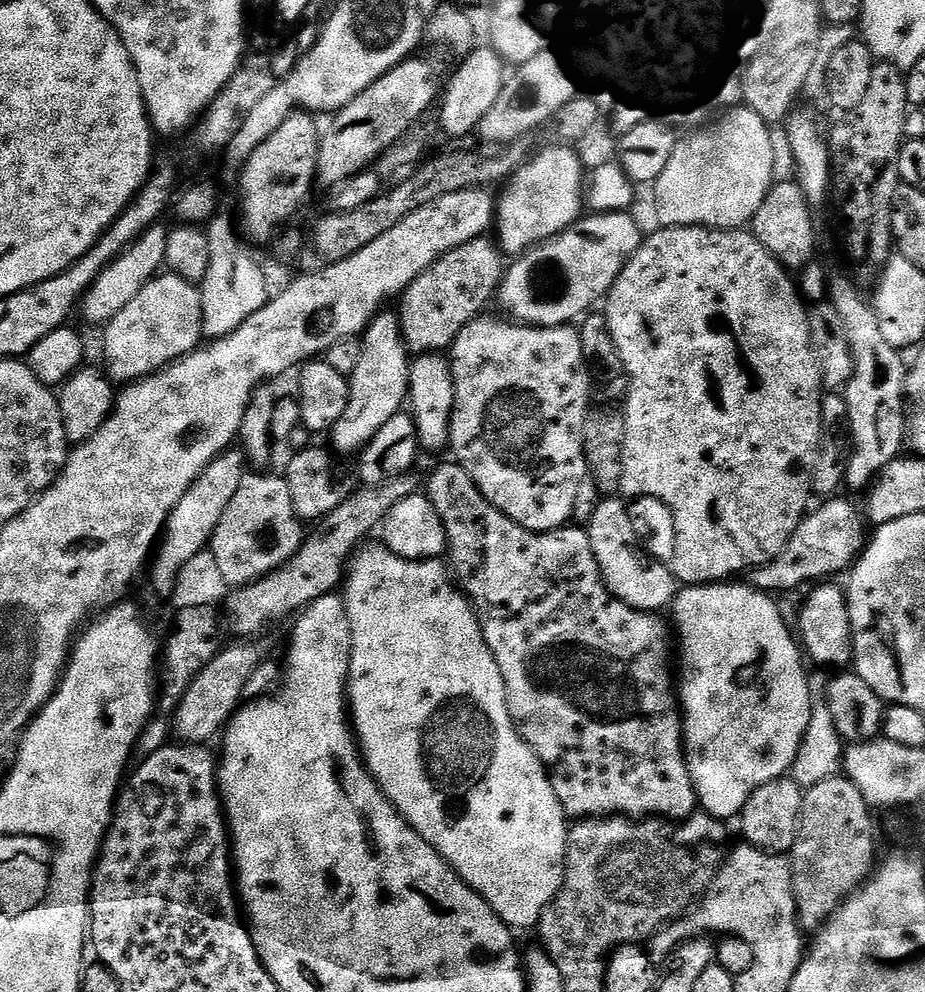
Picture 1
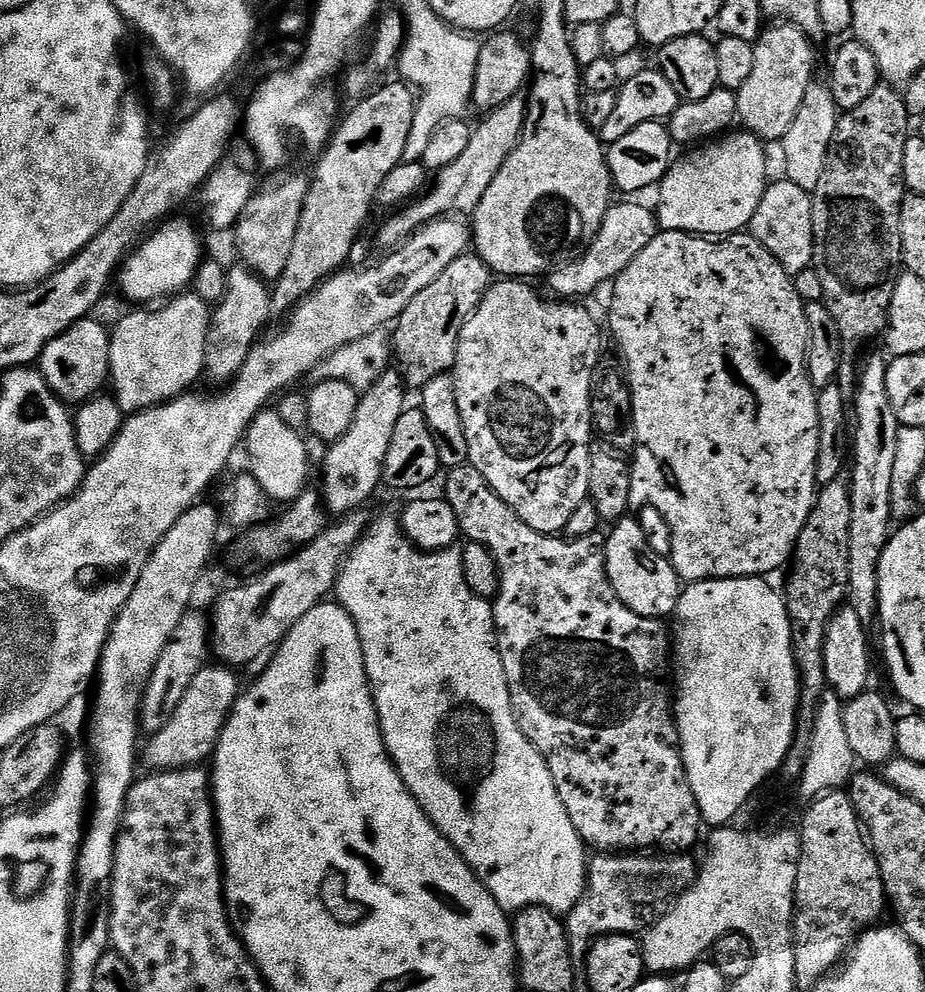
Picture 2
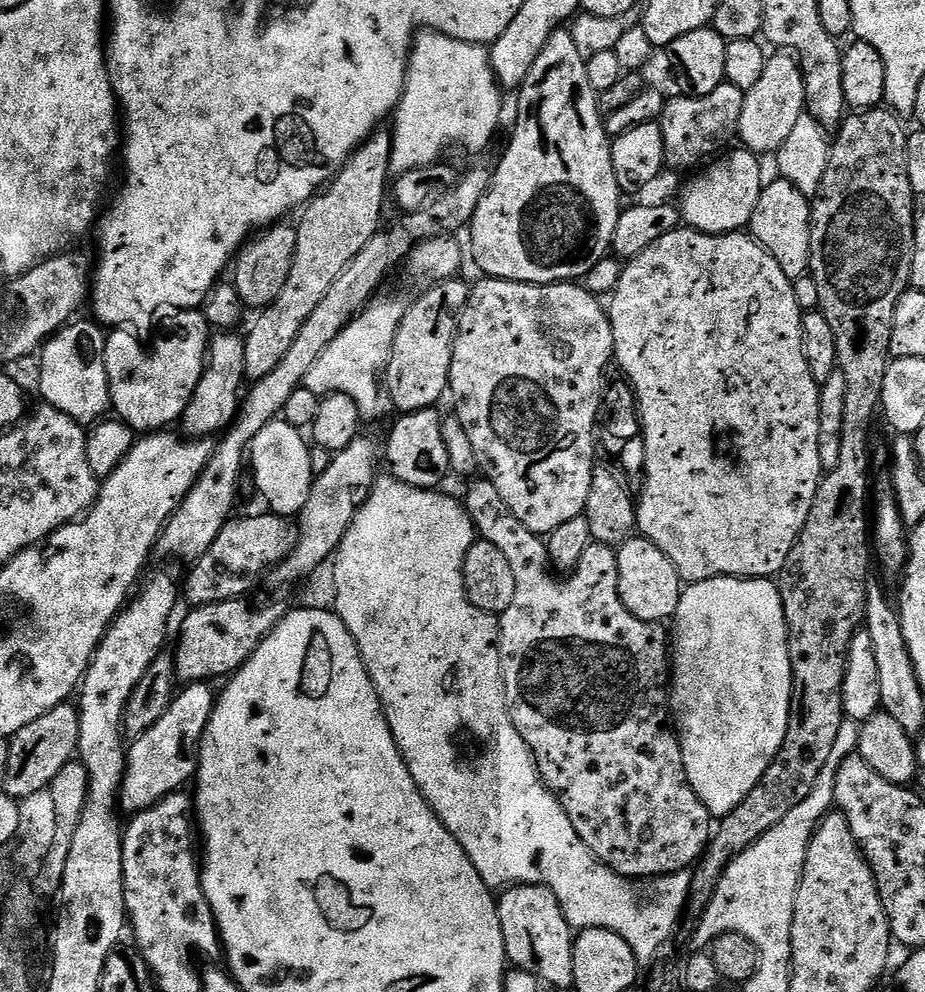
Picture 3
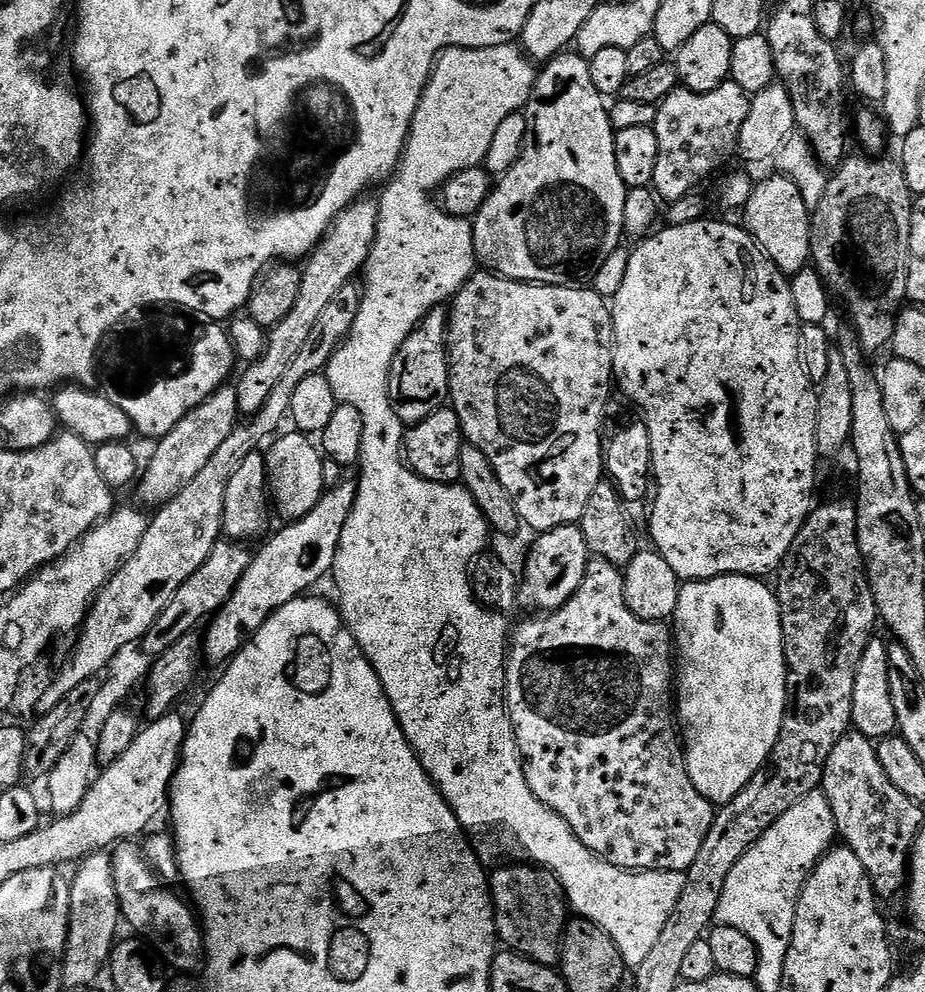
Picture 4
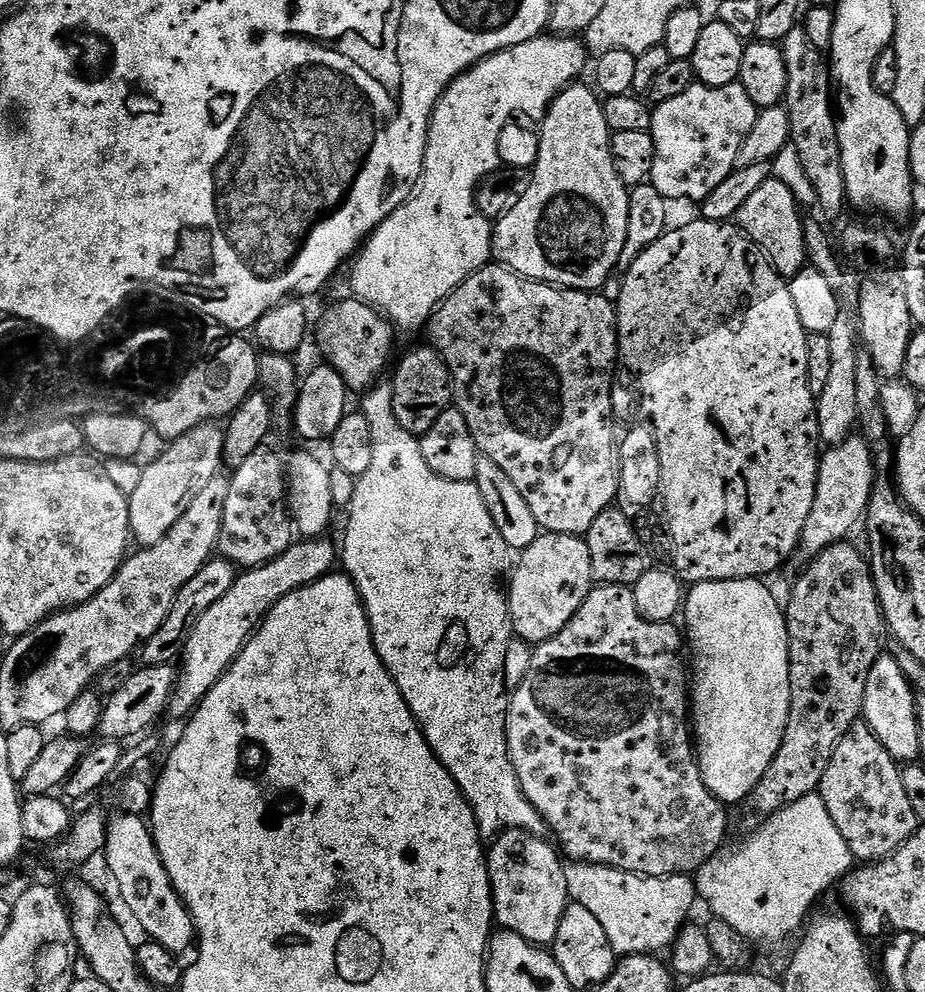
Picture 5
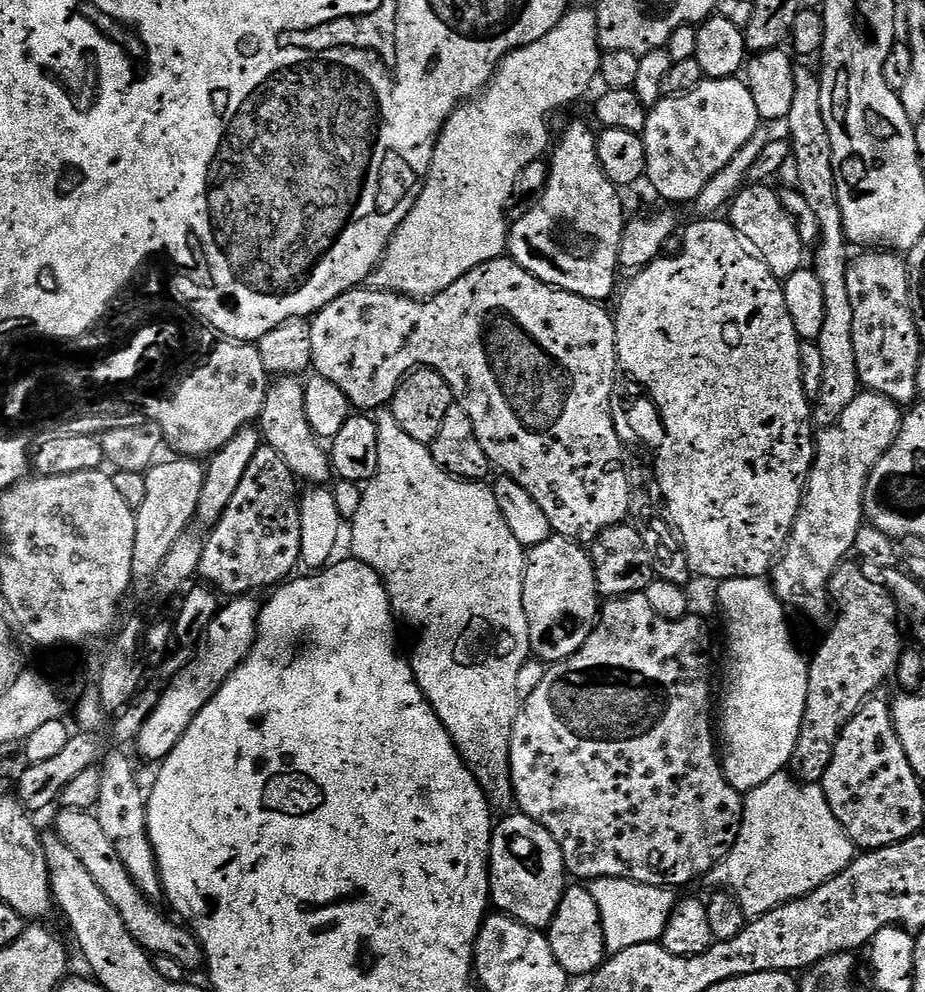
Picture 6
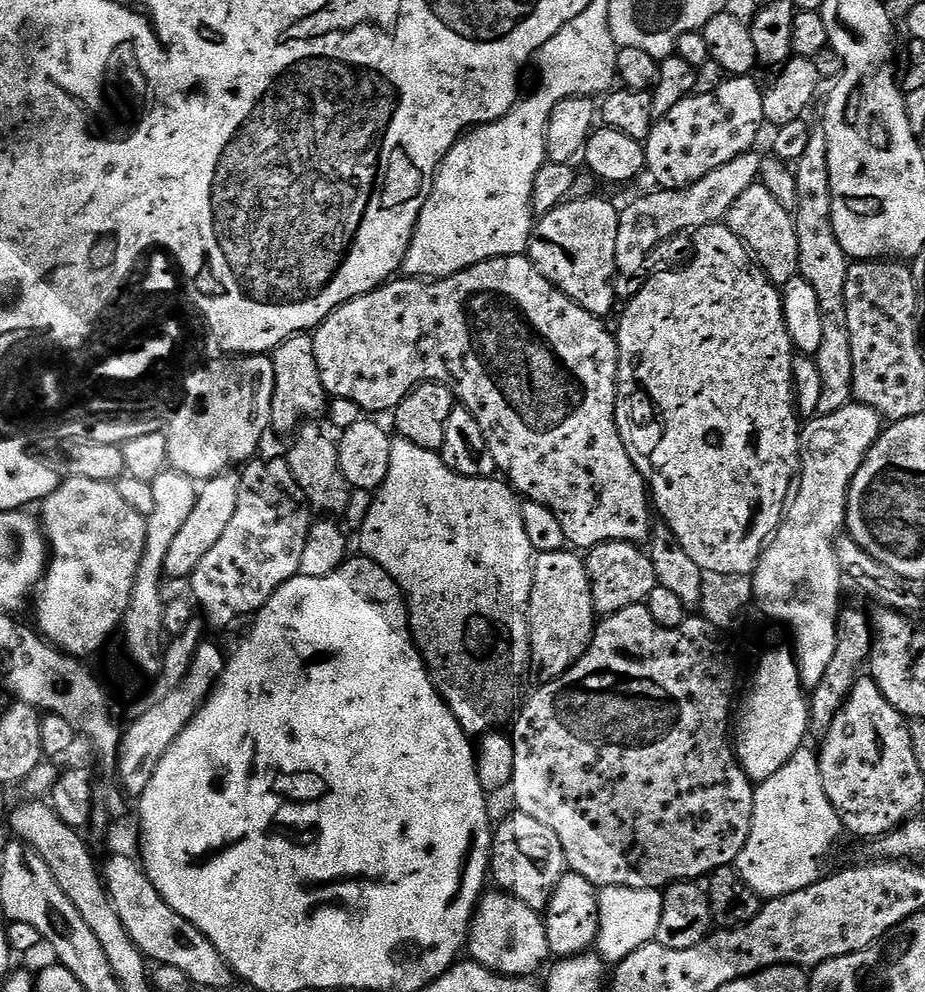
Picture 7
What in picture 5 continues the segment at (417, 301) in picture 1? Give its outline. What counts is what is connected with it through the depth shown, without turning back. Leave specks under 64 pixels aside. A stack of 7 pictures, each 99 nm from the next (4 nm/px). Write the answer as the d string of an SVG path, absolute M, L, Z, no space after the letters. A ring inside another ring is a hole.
M431 346L416 348L408 352L395 365L396 373L390 377L392 385L392 409L394 418L398 418L400 425L413 436L423 436L434 422L438 422L438 414L442 414L454 404L452 391L452 376L440 353Z

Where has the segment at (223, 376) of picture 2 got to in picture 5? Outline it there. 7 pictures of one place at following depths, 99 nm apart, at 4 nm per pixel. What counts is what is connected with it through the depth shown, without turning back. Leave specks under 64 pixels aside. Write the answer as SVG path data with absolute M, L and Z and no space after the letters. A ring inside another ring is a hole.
M216 422L199 424L194 430L171 441L165 448L168 449L157 460L143 465L142 483L139 484L138 490L134 490L134 494L128 497L130 526L132 527L130 536L135 543L137 540L137 545L140 546L160 542L170 532L170 526L174 526L174 522L178 522L178 518L182 516L186 506L190 506L190 502L196 497L198 490L202 490L202 486L206 486L210 482L210 478L214 478L221 471L224 464L224 428Z

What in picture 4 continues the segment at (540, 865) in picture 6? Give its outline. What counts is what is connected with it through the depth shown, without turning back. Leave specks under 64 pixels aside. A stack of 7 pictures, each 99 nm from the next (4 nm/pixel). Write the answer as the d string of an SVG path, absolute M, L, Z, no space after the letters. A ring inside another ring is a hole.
M508 862L500 867L504 866L490 876L499 943L539 964L559 965L560 943L564 940L566 923L566 901L558 878L552 872L527 862Z

